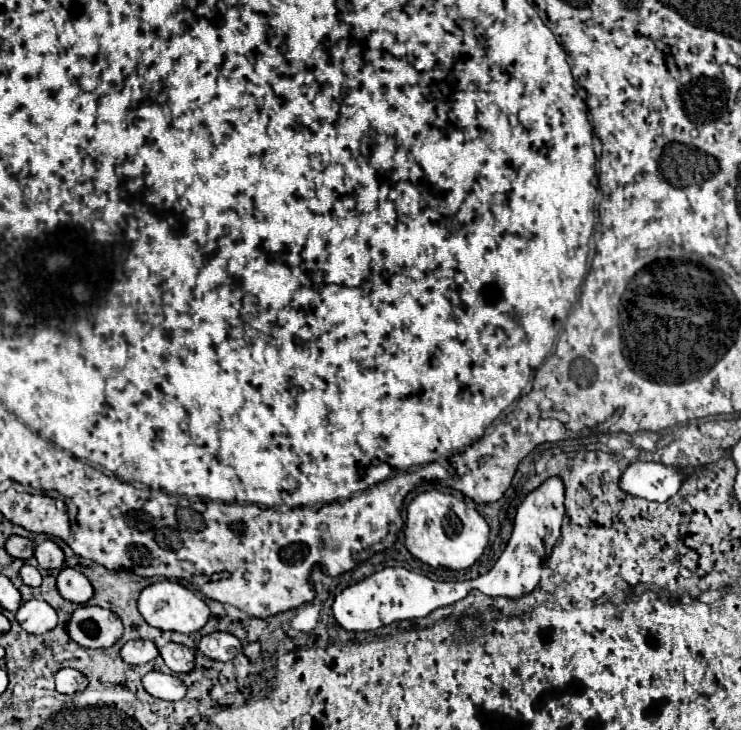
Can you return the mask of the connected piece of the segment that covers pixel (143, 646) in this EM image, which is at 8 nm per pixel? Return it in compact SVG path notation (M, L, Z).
M130 640L120 650L122 660L128 664L146 664L158 656L158 648L152 640Z

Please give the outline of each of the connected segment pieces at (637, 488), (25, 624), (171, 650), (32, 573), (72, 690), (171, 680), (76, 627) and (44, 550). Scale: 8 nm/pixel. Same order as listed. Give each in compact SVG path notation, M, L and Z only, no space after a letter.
M632 462L622 472L618 486L630 496L638 496L654 502L666 502L682 488L682 484L692 474L694 472L688 472L672 464Z
M44 600L22 602L20 610L16 612L16 620L28 634L44 634L58 624L54 608Z
M170 642L160 650L160 656L164 658L166 666L172 672L192 672L194 670L194 654L190 648Z
M24 564L24 566L20 568L20 576L22 576L22 582L28 584L28 586L40 586L40 584L42 584L40 572L38 572L34 566L30 566L30 564Z
M62 668L56 674L56 690L62 694L78 694L86 686L88 686L88 678L74 668Z
M148 672L142 678L142 684L148 694L160 700L180 700L186 694L186 686L180 678L164 672Z
M82 606L72 614L68 634L84 648L110 648L122 636L122 622L112 610Z
M44 540L42 544L36 546L34 552L40 568L48 568L48 570L60 570L64 566L64 552L60 550L60 546L52 540Z

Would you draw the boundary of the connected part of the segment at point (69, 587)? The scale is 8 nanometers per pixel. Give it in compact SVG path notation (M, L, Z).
M62 568L60 570L58 592L62 594L62 598L66 598L70 602L76 602L76 604L86 604L94 594L88 578L82 572L76 572L72 568Z

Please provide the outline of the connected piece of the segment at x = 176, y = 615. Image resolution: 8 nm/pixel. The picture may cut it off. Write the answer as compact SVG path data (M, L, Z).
M162 580L146 586L138 598L138 610L150 626L160 630L174 630L174 632L196 632L210 618L210 608L206 606L206 602L200 596L196 596L192 590L172 580Z

